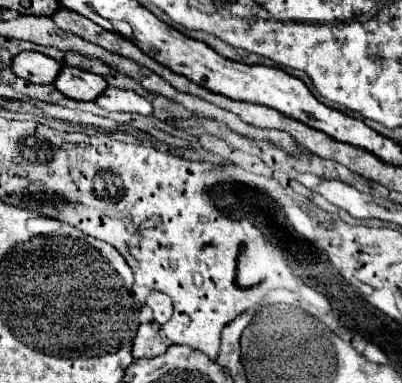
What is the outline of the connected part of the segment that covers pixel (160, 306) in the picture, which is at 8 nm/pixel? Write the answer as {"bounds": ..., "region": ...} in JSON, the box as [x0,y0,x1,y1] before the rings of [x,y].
{"bounds":[147,291,173,325],"region":[[[151,291],[151,295],[147,297],[147,305],[153,309],[155,321],[159,325],[165,325],[171,319],[171,315],[173,315],[171,299],[165,293],[161,293],[161,291]]]}

